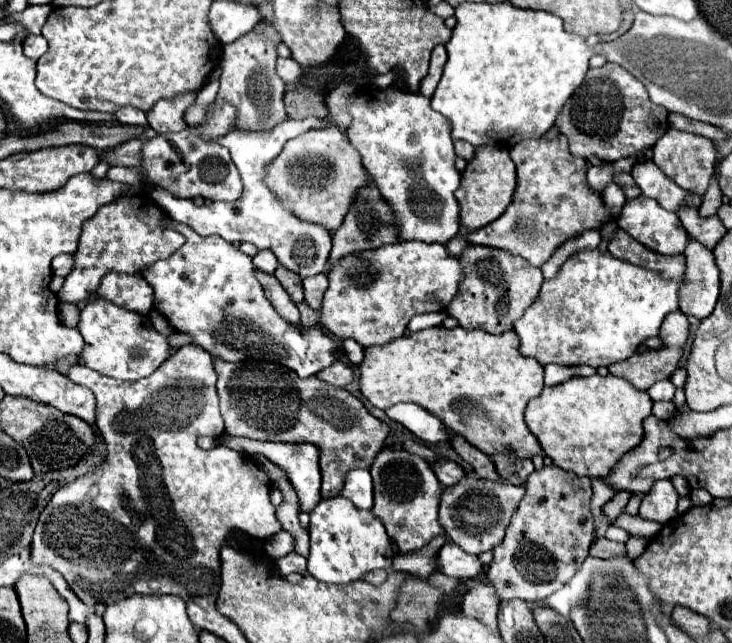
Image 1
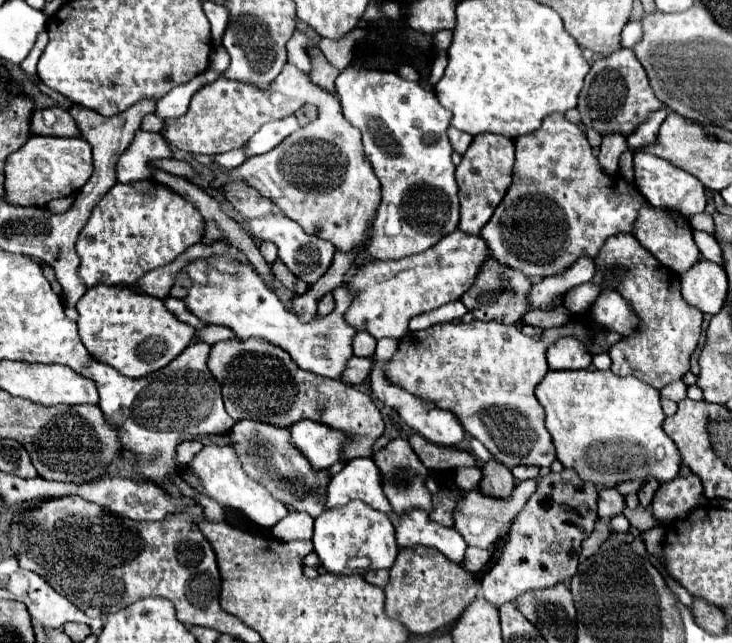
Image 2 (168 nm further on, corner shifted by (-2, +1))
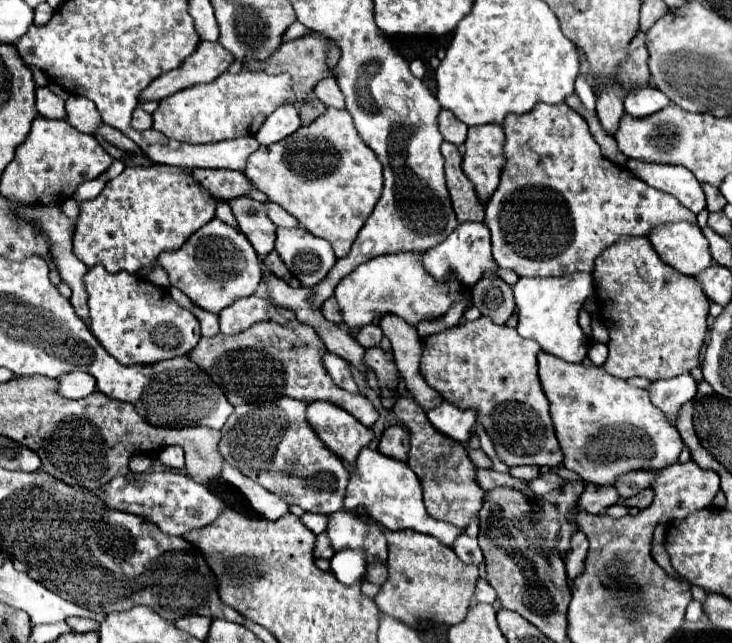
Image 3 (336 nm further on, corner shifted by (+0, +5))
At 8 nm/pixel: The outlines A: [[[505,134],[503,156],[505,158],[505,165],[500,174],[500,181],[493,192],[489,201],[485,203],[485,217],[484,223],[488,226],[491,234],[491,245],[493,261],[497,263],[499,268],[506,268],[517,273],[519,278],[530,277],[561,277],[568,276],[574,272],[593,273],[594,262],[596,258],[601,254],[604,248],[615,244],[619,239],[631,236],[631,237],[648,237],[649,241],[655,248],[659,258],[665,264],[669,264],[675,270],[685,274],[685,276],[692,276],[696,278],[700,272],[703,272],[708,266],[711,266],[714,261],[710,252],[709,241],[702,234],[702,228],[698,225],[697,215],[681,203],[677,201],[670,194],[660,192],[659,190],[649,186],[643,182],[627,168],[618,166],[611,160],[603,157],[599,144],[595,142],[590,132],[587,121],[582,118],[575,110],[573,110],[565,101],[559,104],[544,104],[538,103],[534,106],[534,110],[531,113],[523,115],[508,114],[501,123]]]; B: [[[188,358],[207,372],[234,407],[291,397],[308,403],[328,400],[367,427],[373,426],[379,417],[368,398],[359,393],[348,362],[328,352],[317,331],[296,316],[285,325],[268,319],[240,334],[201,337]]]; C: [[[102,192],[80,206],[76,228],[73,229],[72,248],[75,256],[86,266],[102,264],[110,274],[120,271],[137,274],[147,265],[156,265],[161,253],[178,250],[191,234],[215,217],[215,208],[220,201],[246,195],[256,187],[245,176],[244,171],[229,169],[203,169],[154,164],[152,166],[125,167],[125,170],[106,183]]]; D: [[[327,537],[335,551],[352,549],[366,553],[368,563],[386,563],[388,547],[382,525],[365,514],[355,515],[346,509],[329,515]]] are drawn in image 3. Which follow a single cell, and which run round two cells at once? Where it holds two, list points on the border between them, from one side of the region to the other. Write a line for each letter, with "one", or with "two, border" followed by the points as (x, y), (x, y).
A: two, border (697, 223), (685, 220), (662, 223), (657, 225), (648, 236)
B: two, border (327, 351), (321, 359), (332, 381), (348, 391), (358, 393)
C: two, border (192, 169), (193, 176), (220, 200)
D: one

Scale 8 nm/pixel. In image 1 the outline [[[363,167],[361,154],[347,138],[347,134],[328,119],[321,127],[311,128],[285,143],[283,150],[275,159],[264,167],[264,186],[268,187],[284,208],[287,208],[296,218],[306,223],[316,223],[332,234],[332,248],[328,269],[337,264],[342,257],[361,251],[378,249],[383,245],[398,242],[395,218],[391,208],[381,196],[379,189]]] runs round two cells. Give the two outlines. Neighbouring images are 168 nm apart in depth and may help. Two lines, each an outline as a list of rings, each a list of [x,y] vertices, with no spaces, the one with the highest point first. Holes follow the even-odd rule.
[[[325,119],[321,127],[311,128],[285,143],[283,150],[275,159],[264,167],[264,186],[268,187],[284,208],[287,208],[296,218],[306,223],[316,223],[324,227],[330,234],[343,223],[351,204],[357,198],[360,189],[370,180],[367,170],[363,167],[361,154],[347,138],[347,134],[328,119]]]
[[[369,181],[360,189],[343,223],[332,236],[332,248],[330,259],[328,260],[328,269],[334,267],[346,255],[378,249],[378,247],[382,247],[383,245],[396,242],[398,242],[398,234],[391,208],[389,208],[383,196],[381,196],[377,186]]]

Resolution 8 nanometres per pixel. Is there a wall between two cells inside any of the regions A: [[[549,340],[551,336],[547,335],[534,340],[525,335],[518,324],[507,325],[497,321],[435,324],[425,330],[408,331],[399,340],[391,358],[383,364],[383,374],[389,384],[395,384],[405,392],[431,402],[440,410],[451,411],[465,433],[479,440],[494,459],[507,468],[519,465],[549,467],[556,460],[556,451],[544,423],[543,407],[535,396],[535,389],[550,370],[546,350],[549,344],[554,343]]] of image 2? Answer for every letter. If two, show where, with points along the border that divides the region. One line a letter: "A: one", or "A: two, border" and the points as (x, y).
A: one

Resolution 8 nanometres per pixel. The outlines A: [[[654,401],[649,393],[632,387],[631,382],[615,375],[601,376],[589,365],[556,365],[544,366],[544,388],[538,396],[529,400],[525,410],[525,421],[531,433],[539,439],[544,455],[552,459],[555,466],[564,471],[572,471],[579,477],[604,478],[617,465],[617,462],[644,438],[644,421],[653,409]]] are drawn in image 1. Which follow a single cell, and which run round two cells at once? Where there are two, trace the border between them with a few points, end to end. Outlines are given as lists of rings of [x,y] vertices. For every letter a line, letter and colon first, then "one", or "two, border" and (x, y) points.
A: two, border (596, 373), (588, 376), (573, 376), (563, 382), (544, 386)

